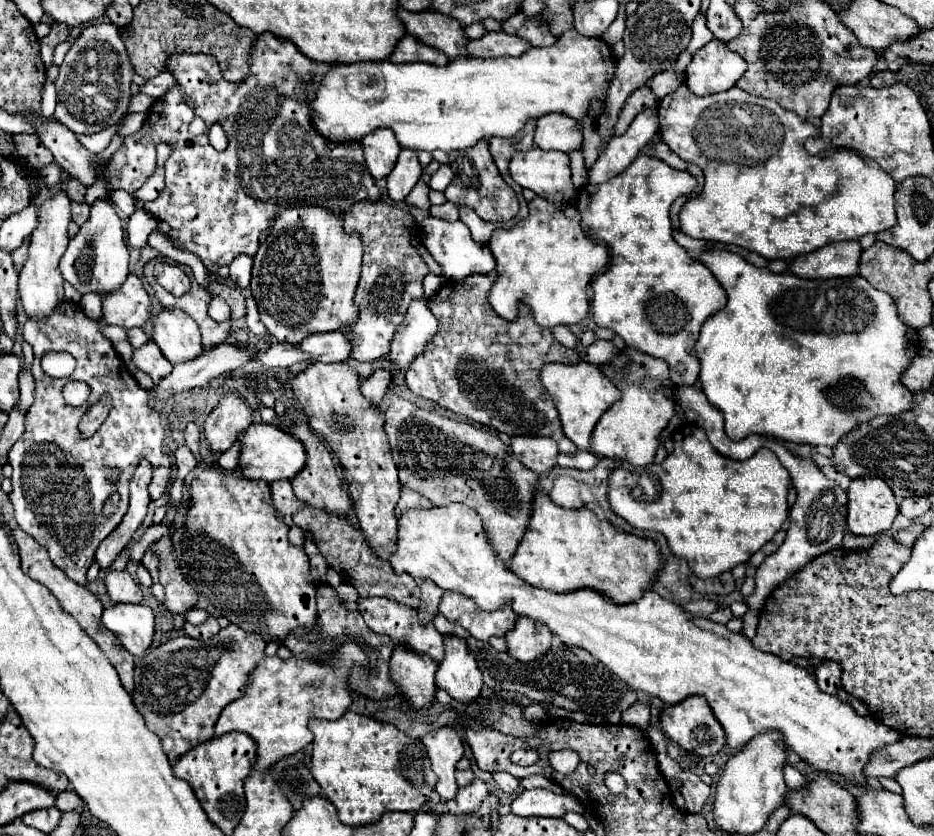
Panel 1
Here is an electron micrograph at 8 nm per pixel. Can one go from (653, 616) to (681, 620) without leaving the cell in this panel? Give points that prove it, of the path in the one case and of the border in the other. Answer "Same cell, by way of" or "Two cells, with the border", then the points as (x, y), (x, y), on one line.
Same cell, by way of (667, 614)

